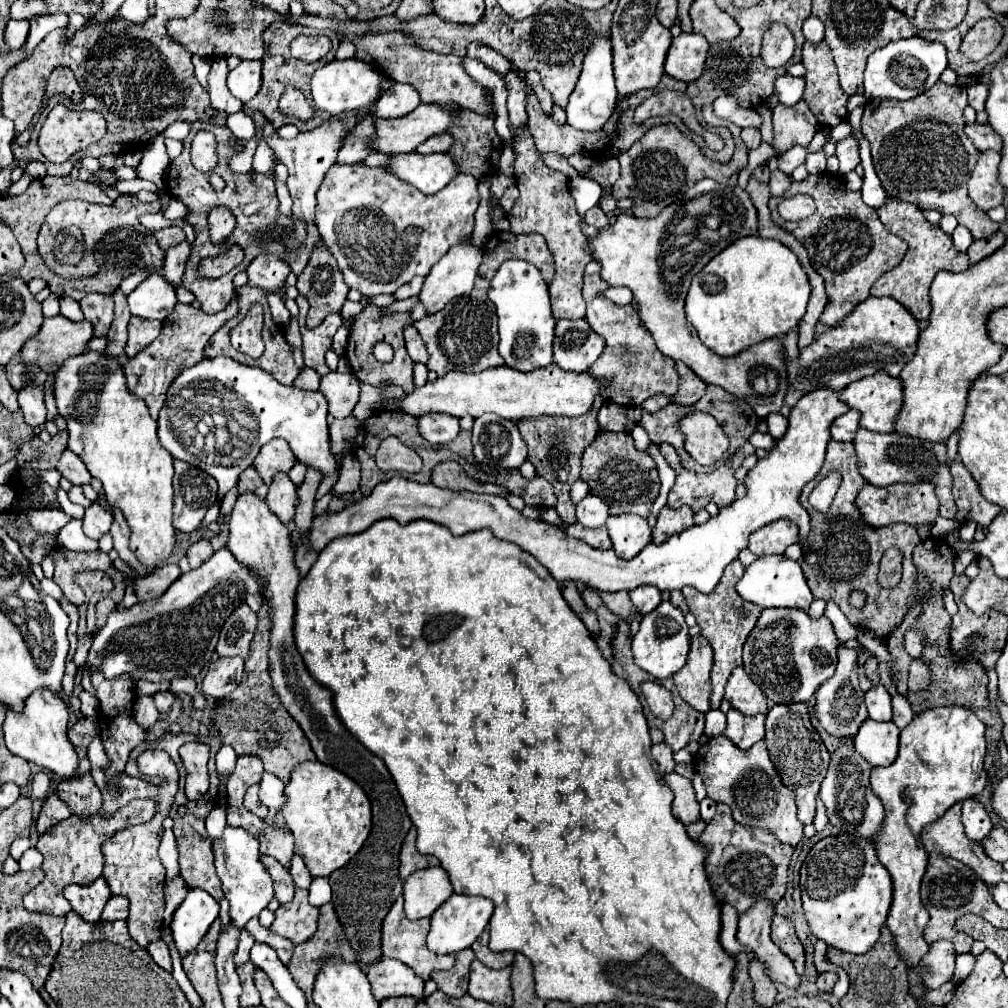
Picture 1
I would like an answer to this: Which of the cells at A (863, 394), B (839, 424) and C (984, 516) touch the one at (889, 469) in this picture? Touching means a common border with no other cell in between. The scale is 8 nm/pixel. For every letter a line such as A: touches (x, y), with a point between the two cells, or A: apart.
A: touches (876, 431)
B: touches (855, 433)
C: touches (950, 480)

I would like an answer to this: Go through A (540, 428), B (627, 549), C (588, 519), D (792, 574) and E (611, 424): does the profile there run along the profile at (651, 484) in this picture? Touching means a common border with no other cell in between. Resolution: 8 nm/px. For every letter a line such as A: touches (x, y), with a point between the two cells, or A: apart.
A: touches (583, 451)
B: touches (631, 513)
C: touches (602, 500)
D: apart
E: touches (614, 432)

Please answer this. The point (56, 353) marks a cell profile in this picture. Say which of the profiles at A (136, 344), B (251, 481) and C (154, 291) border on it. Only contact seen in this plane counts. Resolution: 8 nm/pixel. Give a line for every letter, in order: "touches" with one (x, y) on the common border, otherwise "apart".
A: apart
B: apart
C: apart

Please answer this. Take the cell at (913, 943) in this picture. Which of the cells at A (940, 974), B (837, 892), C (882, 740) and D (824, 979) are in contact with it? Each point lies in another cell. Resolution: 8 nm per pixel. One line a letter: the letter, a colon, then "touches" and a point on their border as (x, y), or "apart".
A: touches (924, 955)
B: touches (889, 875)
C: touches (895, 758)
D: apart

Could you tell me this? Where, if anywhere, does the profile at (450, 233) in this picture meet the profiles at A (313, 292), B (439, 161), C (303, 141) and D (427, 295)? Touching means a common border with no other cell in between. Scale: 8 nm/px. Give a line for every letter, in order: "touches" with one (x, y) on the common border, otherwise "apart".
A: touches (336, 262)
B: touches (413, 185)
C: touches (318, 189)
D: touches (444, 255)

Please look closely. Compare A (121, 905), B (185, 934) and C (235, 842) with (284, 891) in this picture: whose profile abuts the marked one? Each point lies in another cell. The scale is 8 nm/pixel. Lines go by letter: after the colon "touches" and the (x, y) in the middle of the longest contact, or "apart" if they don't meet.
A: apart
B: apart
C: touches (267, 873)

